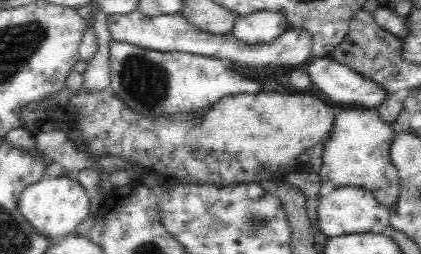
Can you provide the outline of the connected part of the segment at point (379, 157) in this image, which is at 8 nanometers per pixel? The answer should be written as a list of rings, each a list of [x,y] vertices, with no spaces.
[[[339,108],[334,120],[334,127],[330,139],[324,144],[322,165],[319,171],[321,178],[319,196],[326,196],[338,187],[362,187],[374,193],[374,197],[388,209],[396,206],[399,193],[399,176],[396,167],[390,160],[390,148],[397,136],[390,123],[382,121],[382,117],[374,108]]]

